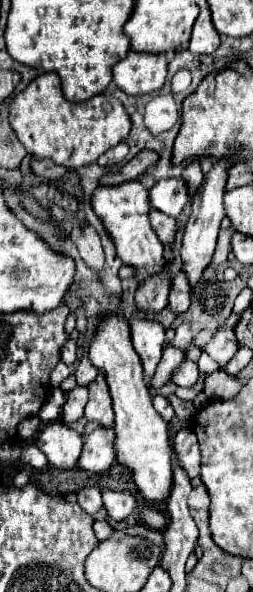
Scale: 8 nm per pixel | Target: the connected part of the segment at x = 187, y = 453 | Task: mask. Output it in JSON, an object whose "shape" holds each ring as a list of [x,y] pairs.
{"shape":[[[183,428],[175,440],[173,440],[173,450],[177,456],[177,462],[181,468],[187,472],[189,478],[195,478],[200,475],[201,470],[201,452],[197,448],[197,438],[189,428]]]}

